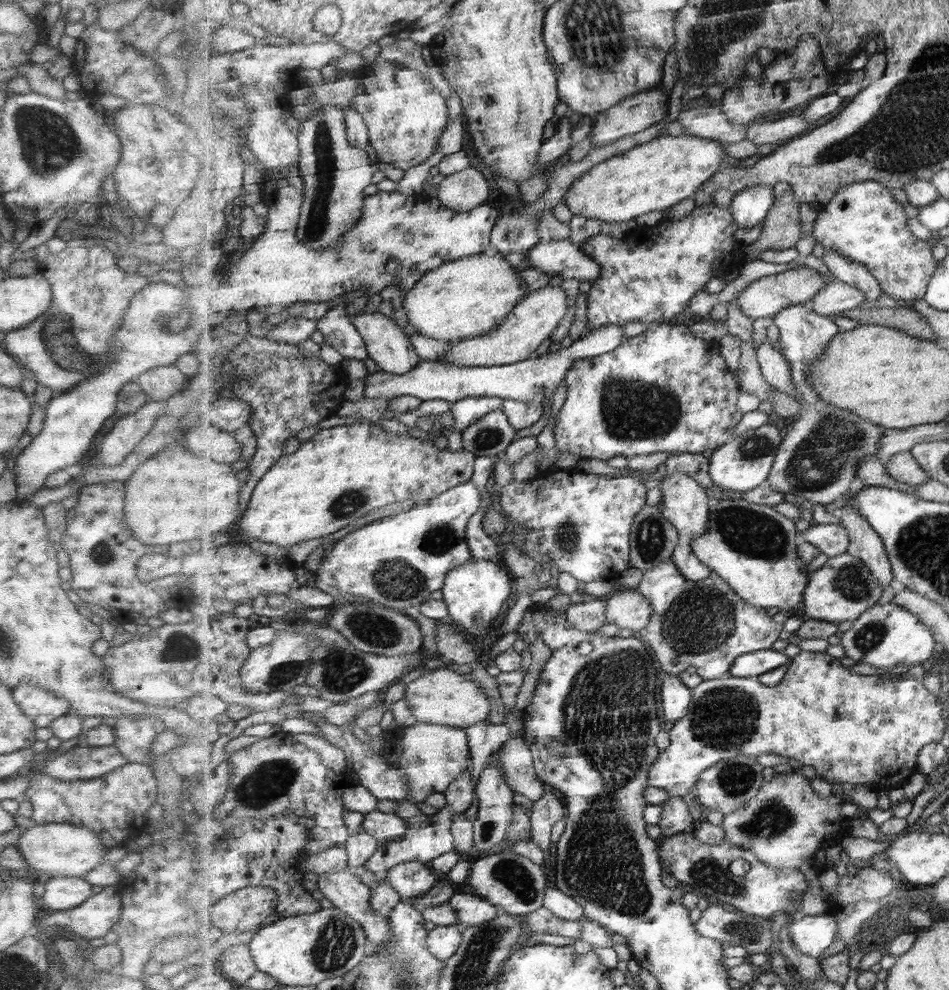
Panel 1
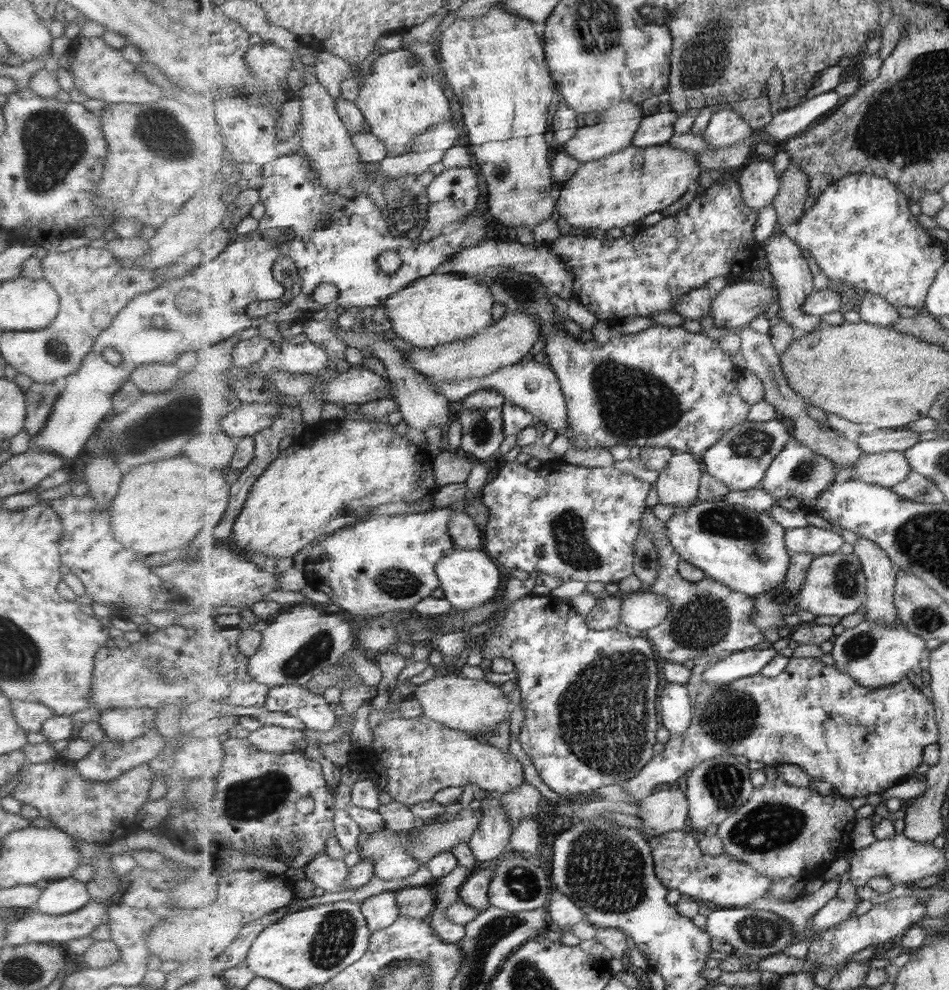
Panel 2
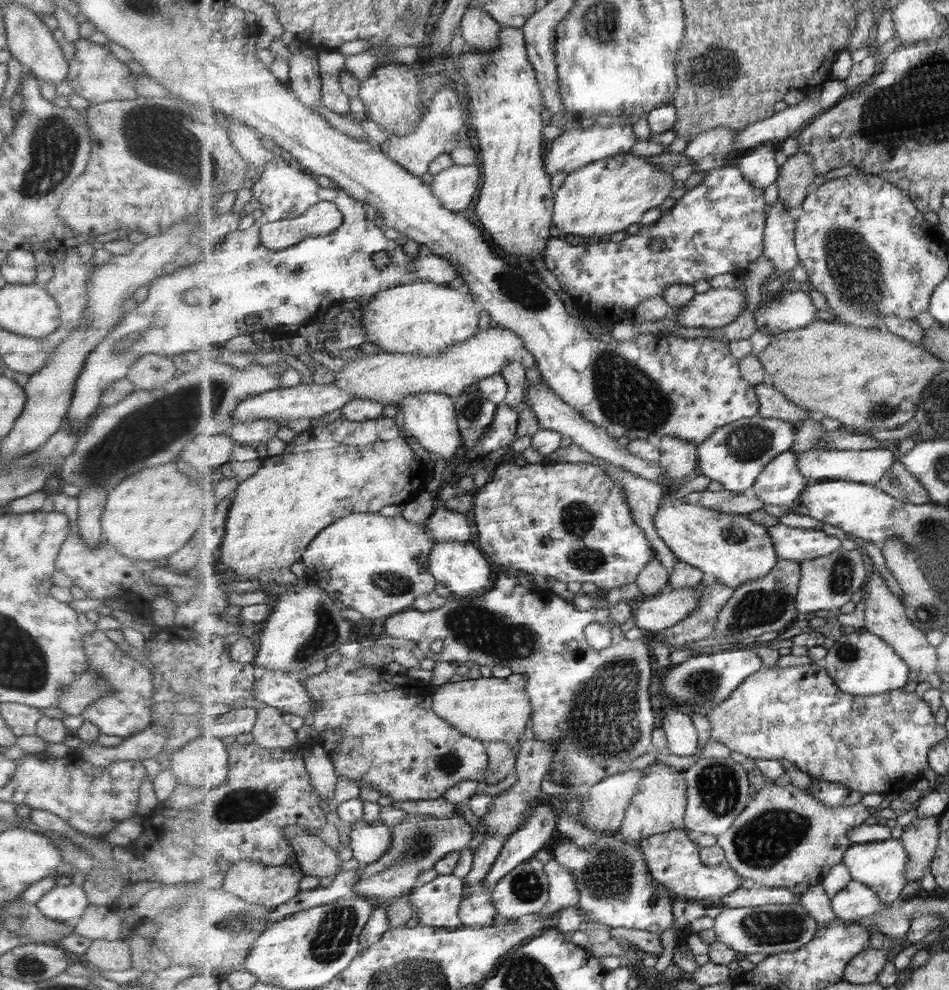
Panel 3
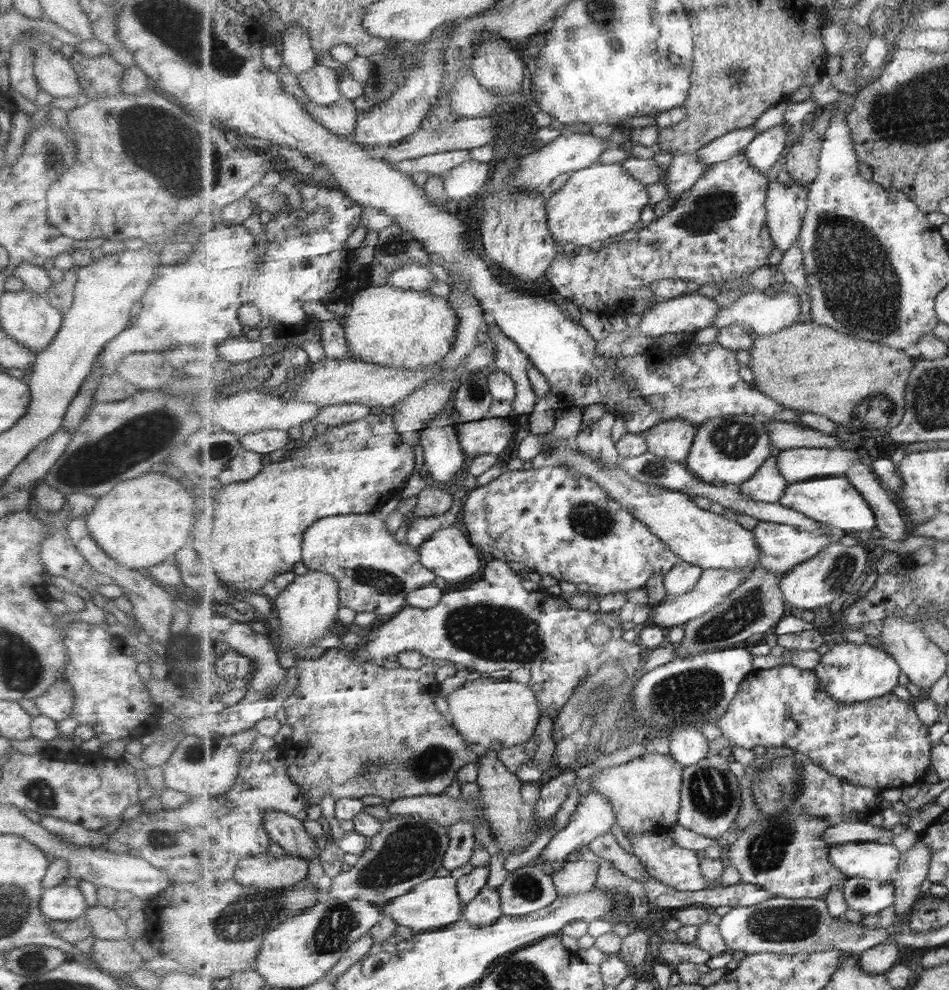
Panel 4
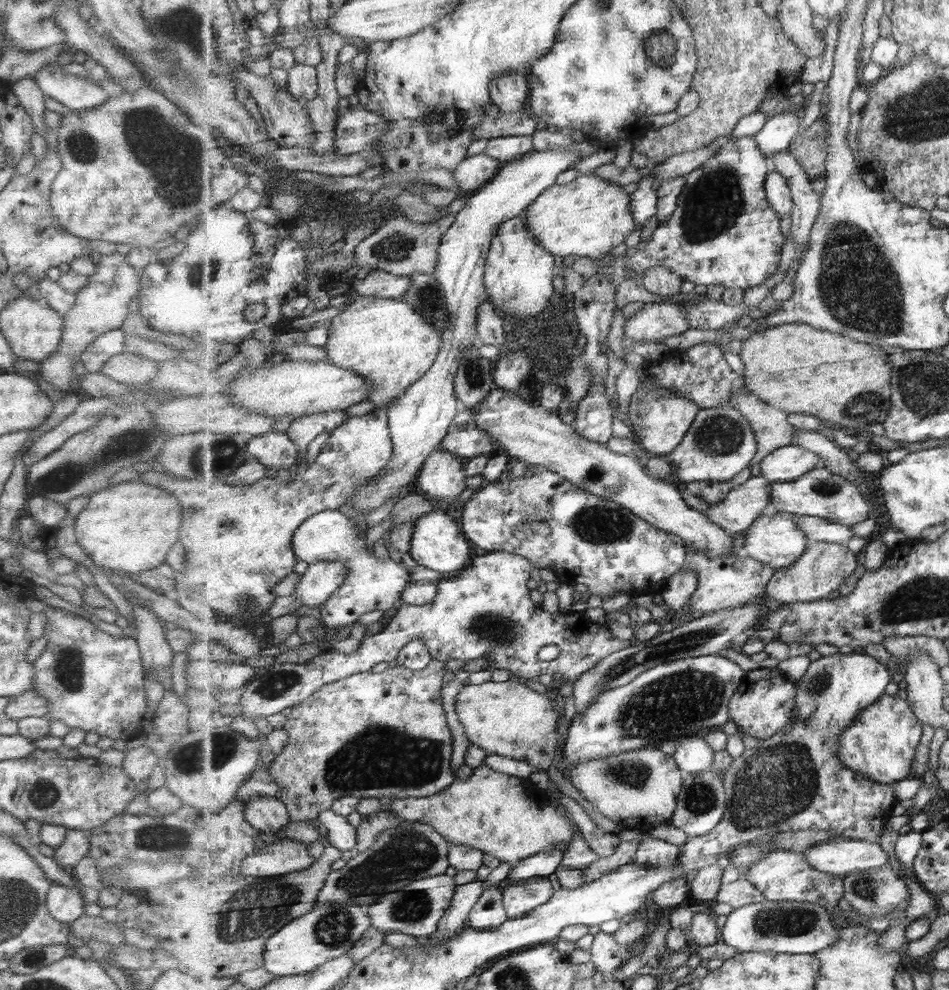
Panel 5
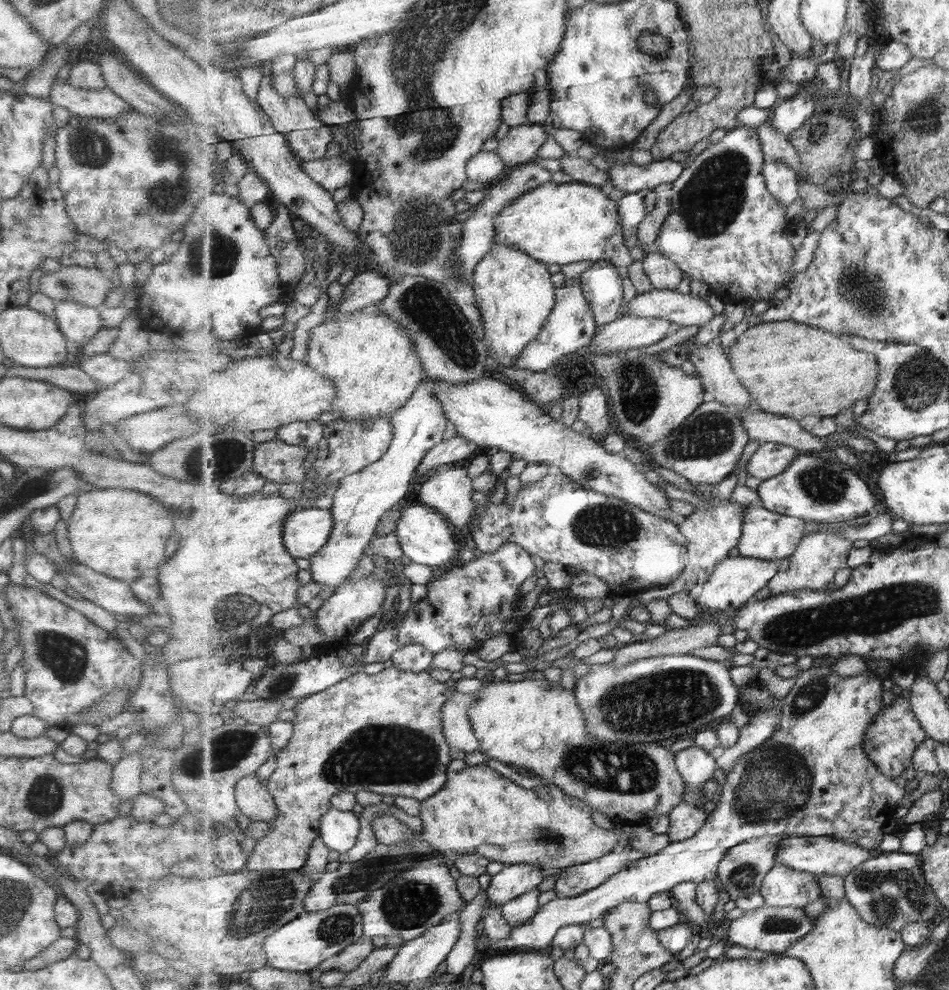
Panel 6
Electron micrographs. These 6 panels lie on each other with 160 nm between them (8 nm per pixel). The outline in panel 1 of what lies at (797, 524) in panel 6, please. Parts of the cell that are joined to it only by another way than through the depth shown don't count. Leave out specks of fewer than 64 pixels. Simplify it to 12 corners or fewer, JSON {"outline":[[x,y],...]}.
{"outline":[[837,524],[811,525],[801,532],[827,557],[848,552],[850,537]]}

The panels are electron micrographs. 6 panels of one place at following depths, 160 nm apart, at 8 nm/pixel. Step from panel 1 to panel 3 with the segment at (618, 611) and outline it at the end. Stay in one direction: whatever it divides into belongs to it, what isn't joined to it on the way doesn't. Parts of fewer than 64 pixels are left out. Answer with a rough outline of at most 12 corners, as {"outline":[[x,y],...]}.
{"outline":[[667,589],[633,602],[635,625],[657,634],[699,607],[695,589]]}

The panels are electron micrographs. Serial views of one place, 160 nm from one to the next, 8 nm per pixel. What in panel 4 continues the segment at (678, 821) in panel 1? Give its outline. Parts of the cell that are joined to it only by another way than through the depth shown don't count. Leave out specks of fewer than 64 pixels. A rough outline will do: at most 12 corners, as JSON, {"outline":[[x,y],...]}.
{"outline":[[650,747],[595,774],[625,834],[678,824],[684,766]]}

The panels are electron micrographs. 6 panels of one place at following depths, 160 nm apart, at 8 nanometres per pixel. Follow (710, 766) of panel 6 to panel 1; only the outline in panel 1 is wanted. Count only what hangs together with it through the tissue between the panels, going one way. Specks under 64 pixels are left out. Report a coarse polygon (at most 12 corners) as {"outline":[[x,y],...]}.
{"outline":[[668,673],[660,694],[664,718],[676,723],[689,714],[693,693]]}

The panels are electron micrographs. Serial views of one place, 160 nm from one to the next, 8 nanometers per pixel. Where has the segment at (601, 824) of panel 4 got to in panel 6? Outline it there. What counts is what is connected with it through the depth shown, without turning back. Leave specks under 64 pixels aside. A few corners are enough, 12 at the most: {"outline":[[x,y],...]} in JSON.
{"outline":[[534,864],[506,865],[486,889],[488,904],[507,904],[535,890]]}

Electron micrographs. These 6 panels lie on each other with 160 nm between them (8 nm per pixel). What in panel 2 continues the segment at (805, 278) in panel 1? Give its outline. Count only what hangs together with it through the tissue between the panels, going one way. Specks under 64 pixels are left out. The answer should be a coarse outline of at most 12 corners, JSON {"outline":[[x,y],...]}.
{"outline":[[761,281],[727,284],[714,298],[713,324],[748,326],[776,309],[778,290]]}

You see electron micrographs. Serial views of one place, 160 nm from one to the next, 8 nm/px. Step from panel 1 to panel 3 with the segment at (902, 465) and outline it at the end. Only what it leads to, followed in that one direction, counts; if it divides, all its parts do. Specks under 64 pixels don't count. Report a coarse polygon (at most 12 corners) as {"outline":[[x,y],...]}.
{"outline":[[891,450],[798,454],[811,484],[876,486],[898,464]]}

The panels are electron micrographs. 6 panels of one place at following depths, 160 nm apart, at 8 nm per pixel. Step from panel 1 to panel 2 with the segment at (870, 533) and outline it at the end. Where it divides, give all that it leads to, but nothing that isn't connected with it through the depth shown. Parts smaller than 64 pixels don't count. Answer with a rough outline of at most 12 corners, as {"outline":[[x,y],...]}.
{"outline":[[872,540],[853,546],[868,578],[865,619],[900,618],[895,588],[900,568]]}

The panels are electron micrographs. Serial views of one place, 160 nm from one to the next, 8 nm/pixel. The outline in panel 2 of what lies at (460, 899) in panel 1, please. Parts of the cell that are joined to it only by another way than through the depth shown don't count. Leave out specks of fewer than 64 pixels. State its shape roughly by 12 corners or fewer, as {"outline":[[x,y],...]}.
{"outline":[[479,867],[462,886],[463,902],[489,908],[488,895],[496,868]]}

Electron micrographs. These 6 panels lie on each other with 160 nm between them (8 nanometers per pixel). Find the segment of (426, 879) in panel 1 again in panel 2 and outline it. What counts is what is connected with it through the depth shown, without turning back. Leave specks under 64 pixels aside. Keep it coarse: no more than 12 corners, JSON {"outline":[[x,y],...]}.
{"outline":[[397,831],[360,836],[378,878],[399,880],[421,868]]}

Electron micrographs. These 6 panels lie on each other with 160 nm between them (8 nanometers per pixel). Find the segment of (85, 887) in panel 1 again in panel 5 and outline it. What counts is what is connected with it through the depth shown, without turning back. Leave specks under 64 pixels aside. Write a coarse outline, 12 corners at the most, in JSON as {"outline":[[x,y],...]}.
{"outline":[[52,884],[47,912],[60,923],[84,914],[79,892]]}

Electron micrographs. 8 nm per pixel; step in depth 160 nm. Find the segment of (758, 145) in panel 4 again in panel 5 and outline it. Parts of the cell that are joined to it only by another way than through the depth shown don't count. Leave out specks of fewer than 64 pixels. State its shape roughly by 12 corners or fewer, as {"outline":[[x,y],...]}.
{"outline":[[801,112],[771,116],[754,136],[767,158],[801,133]]}

